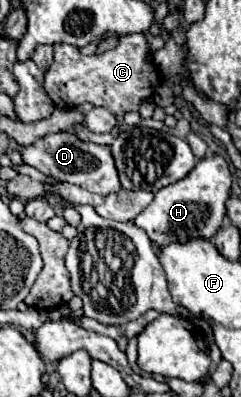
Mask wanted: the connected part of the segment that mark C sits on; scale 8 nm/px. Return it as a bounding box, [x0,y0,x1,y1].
[44,34,160,118]

